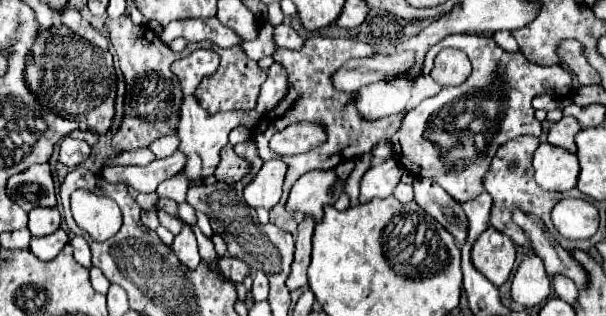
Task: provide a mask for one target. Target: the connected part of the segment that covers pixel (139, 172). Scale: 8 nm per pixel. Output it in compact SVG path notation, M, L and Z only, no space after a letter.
M176 150L172 156L154 160L148 166L114 166L102 170L102 176L112 182L124 182L138 192L156 192L156 186L166 180L176 176L182 168L186 166L186 156L184 152Z

